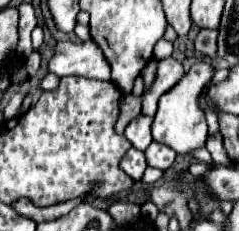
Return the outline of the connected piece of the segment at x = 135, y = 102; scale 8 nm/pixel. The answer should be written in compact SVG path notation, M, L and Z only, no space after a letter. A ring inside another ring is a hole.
M123 95L123 99L121 99L121 115L119 115L117 123L115 123L115 131L119 135L123 135L127 123L133 119L133 115L141 113L141 109L139 109L141 107L141 97L142 95L139 97L135 95Z

